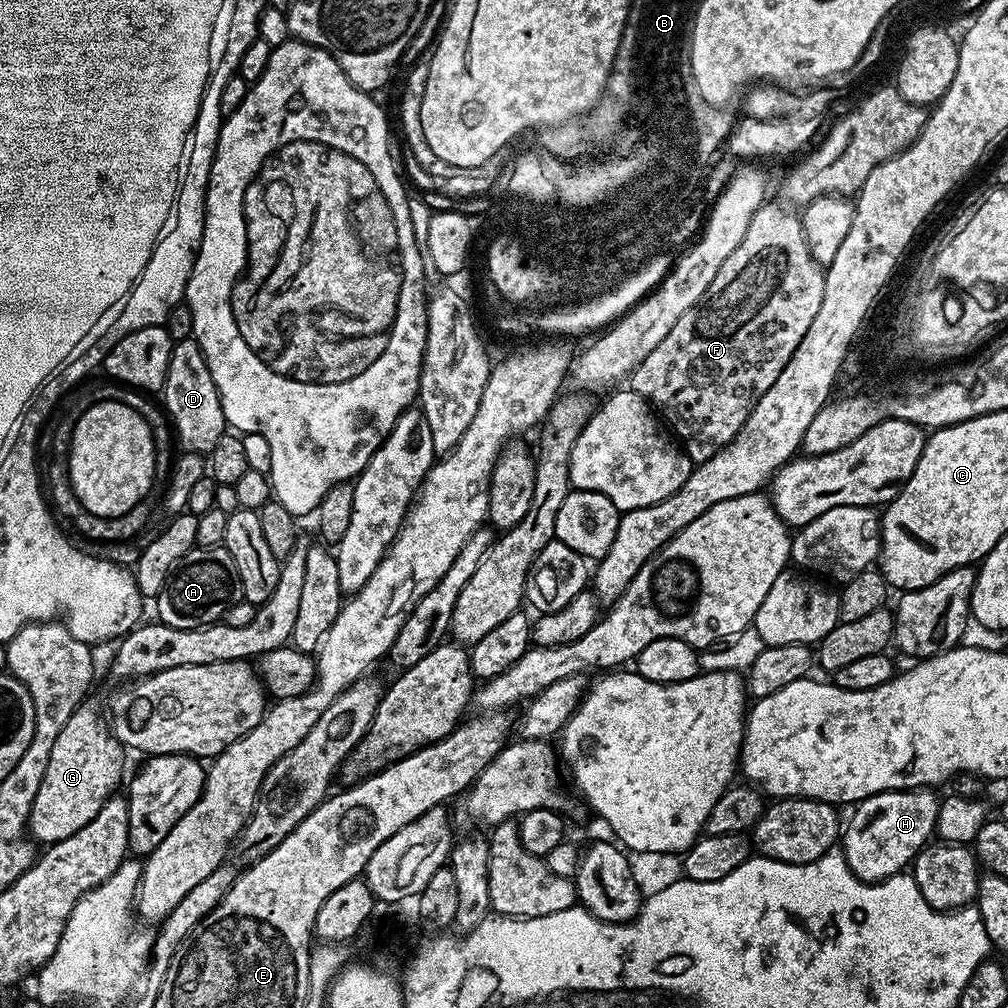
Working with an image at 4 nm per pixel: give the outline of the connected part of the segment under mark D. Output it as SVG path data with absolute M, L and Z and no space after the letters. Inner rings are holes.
M196 340L173 343L163 396L162 407L172 425L175 443L186 452L212 452L214 446L218 446L218 438L225 436L226 425L218 386L214 386L214 378L210 378L210 366L206 366L206 358Z

